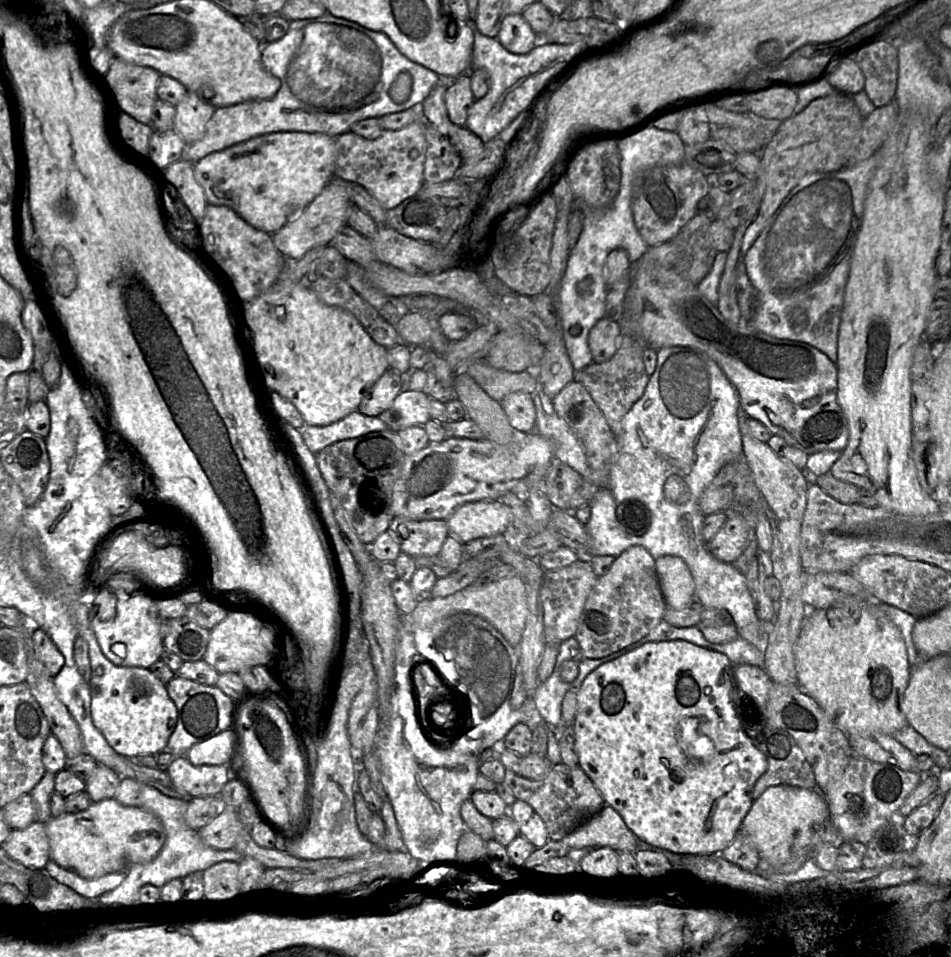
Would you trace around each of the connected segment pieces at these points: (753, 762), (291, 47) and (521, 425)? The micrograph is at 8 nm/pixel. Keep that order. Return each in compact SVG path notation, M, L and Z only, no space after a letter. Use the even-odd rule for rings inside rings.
M687 641L651 642L601 665L588 675L578 690L577 713L573 723L578 765L596 786L606 805L611 806L622 817L630 831L654 847L680 854L721 853L739 833L741 823L754 802L753 788L768 769L768 761L746 735L741 722L743 705L739 706L734 667L726 655Z
M329 12L317 18L290 21L289 30L285 36L275 42L263 44L261 60L264 68L281 82L276 95L271 99L247 101L217 108L207 123L203 137L185 145L182 160L196 163L211 153L257 136L275 132L323 133L336 138L349 132L351 126L356 122L369 118L380 118L421 106L433 88L441 81L435 72L401 54L384 33L375 32L354 22L337 18ZM402 72L411 74L412 91L406 102L395 103L391 99L389 91Z
M514 392L499 403L513 428L522 433L529 433L536 429L537 415L532 394Z

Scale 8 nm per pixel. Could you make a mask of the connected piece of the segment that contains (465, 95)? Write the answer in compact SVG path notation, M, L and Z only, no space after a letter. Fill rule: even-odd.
M464 73L453 82L447 83L444 102L450 121L457 126L464 126L468 111L475 101L471 90L470 73Z

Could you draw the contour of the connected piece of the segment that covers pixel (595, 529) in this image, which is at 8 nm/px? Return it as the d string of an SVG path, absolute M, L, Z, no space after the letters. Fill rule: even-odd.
M600 489L589 506L591 519L586 530L591 538L591 548L587 557L579 560L590 563L595 556L618 557L632 547L623 539L625 531L616 519L617 503L609 490Z

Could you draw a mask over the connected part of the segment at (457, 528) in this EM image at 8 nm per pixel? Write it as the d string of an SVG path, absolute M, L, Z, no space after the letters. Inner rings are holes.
M499 500L473 501L459 506L446 522L449 535L454 536L462 544L467 544L478 538L490 538L504 534L511 525L511 512Z

